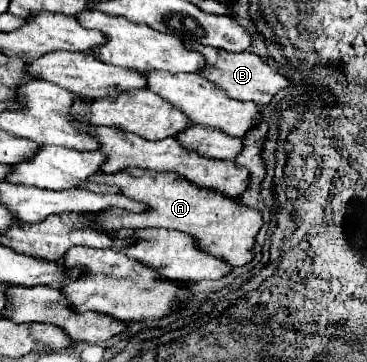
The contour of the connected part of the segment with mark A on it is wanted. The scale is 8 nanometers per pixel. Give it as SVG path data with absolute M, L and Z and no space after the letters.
M121 169L115 175L99 173L95 181L103 181L103 185L119 185L123 189L123 195L143 201L145 205L151 205L147 213L127 213L125 209L105 209L103 213L93 213L91 225L99 227L105 225L105 229L121 229L121 227L165 227L165 229L177 229L191 237L195 237L195 245L203 249L205 253L215 253L217 257L223 257L233 267L241 267L251 261L251 247L255 243L255 235L263 225L261 213L247 209L239 205L237 201L225 197L219 191L201 189L177 173L157 173L157 171L145 171L145 169Z

